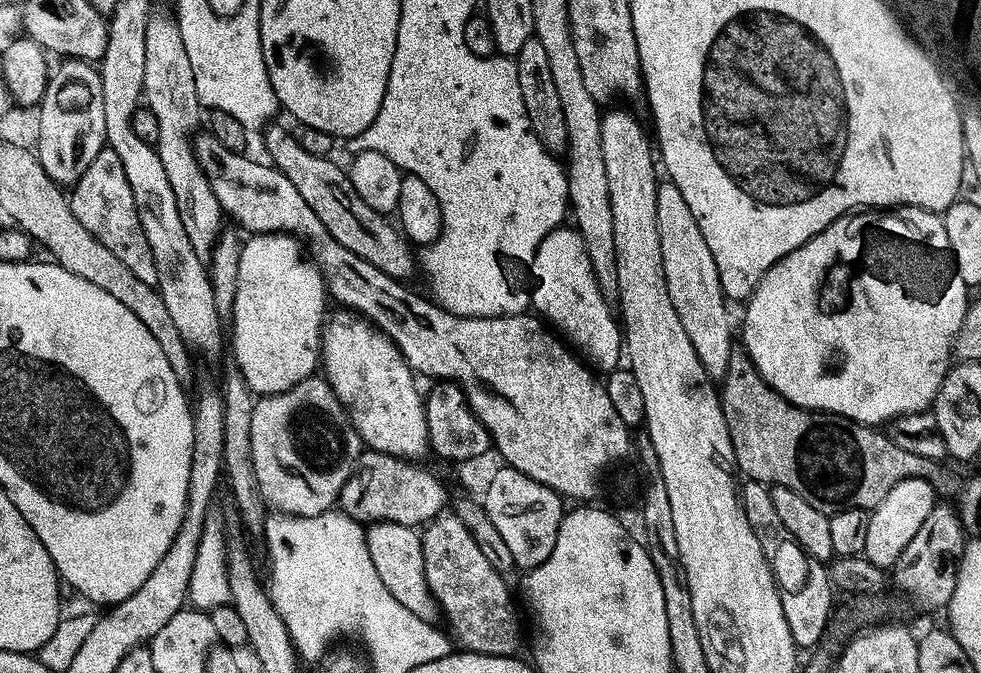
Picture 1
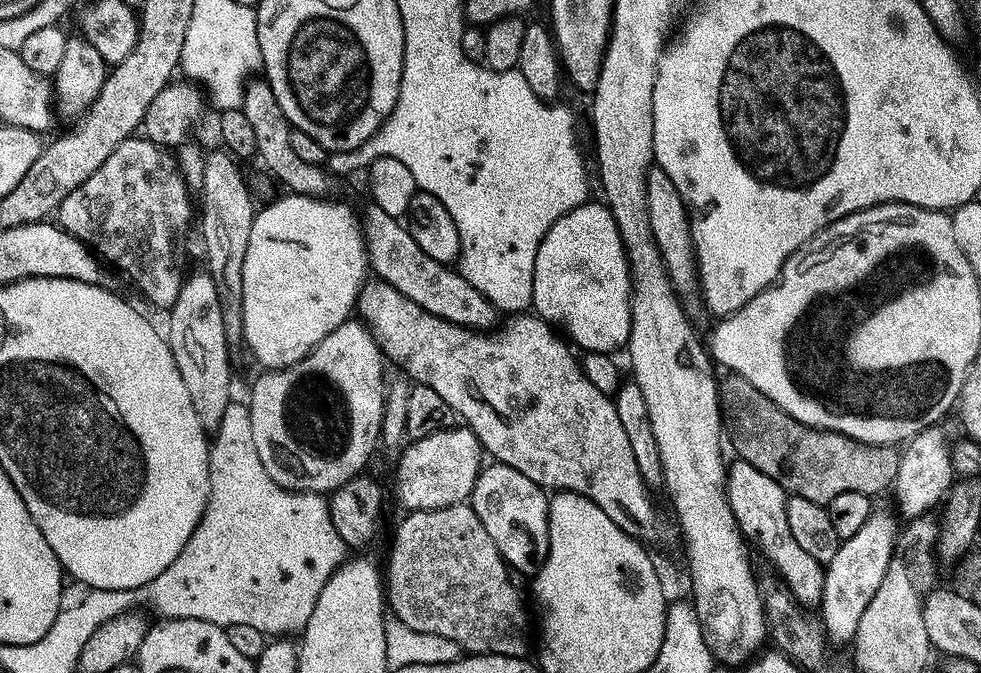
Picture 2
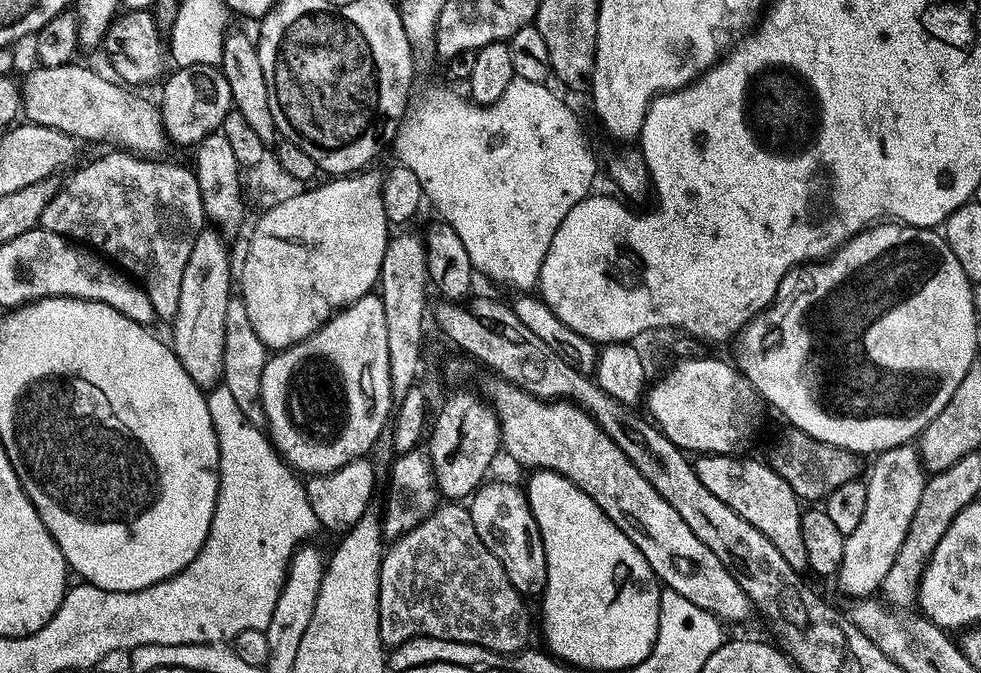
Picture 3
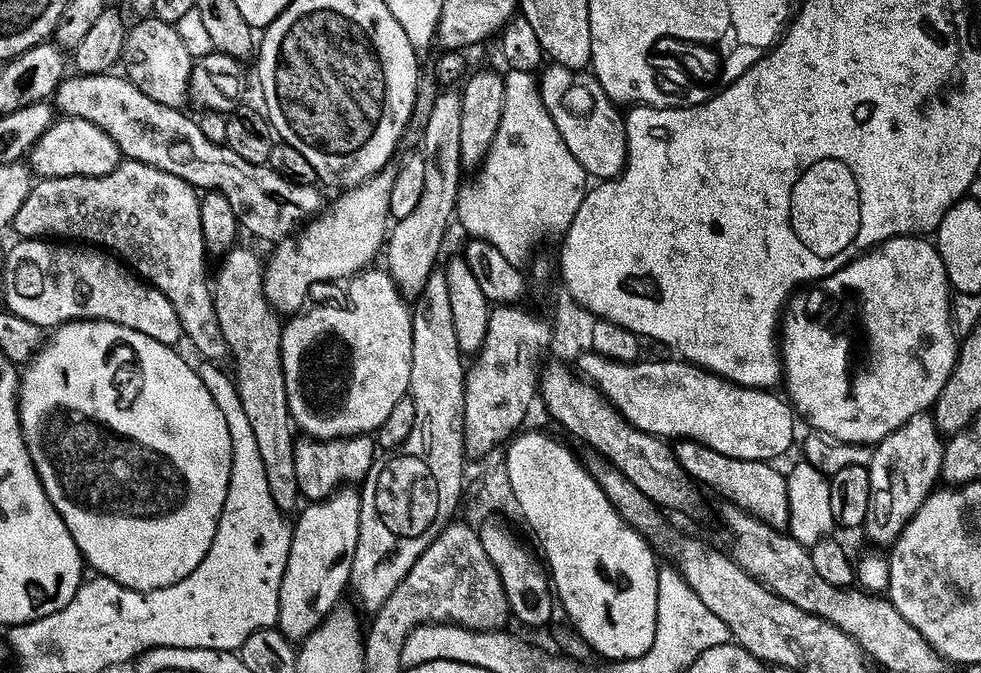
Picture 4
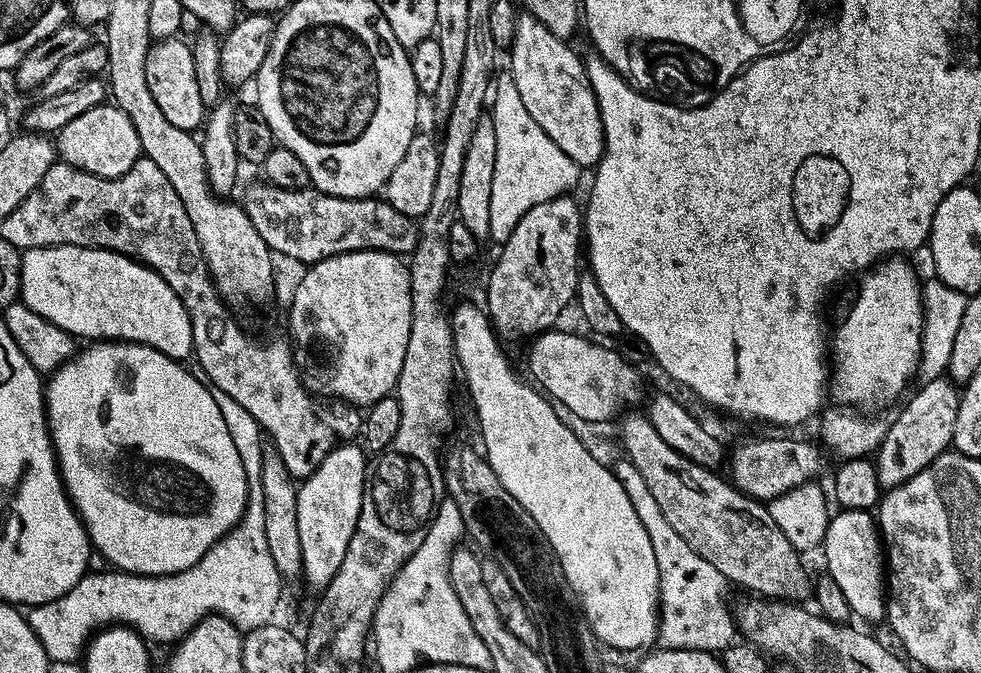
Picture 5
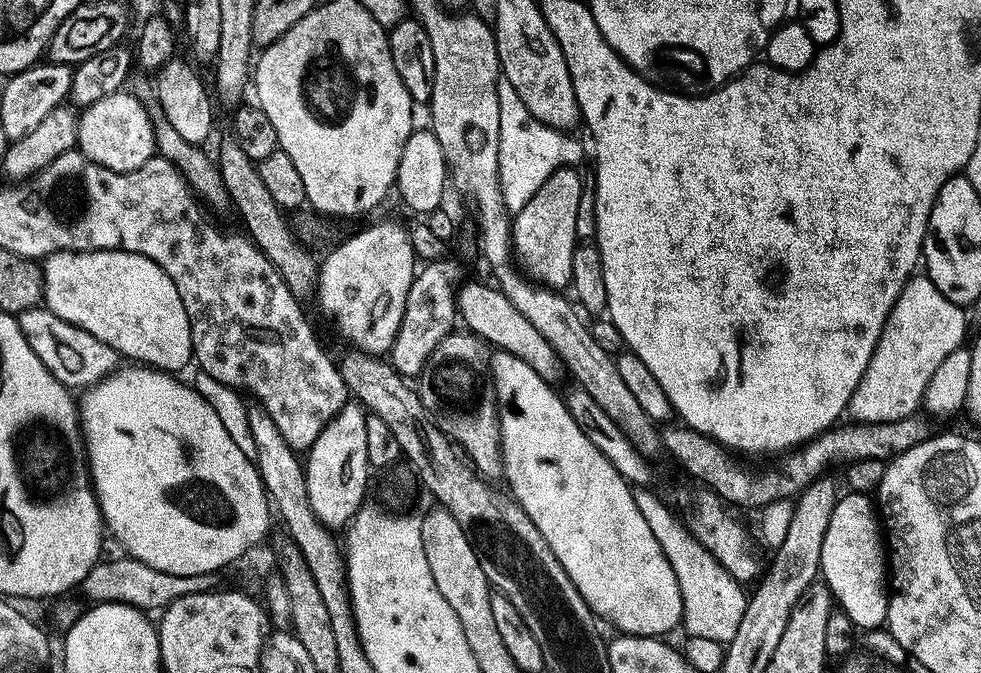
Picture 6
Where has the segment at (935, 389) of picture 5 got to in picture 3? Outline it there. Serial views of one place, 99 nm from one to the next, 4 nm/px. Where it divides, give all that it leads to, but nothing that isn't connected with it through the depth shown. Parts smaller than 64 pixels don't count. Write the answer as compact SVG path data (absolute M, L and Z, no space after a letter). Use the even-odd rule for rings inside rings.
M911 443L899 444L879 453L876 460L866 472L866 510L862 514L862 522L849 536L844 537L842 562L838 571L840 588L851 598L868 598L879 593L884 586L886 573L894 566L894 558L898 558L898 550L902 550L902 542L906 539L906 530L910 530L910 522L914 522L914 512L918 510L918 502L922 502L922 490L926 483L926 469L920 460L919 451Z

